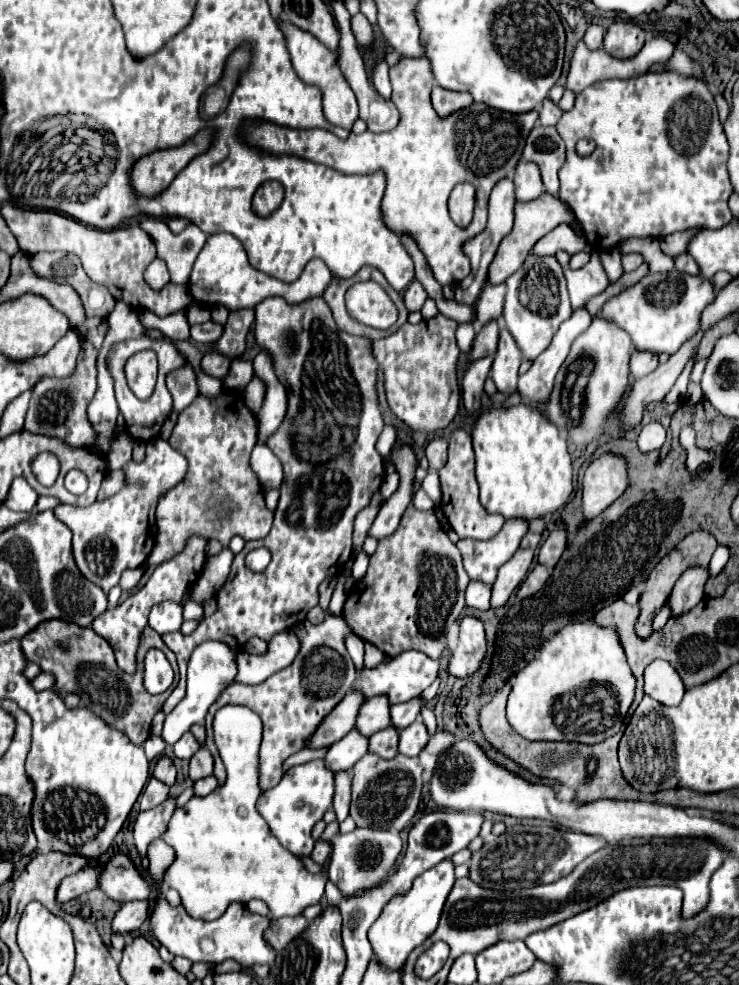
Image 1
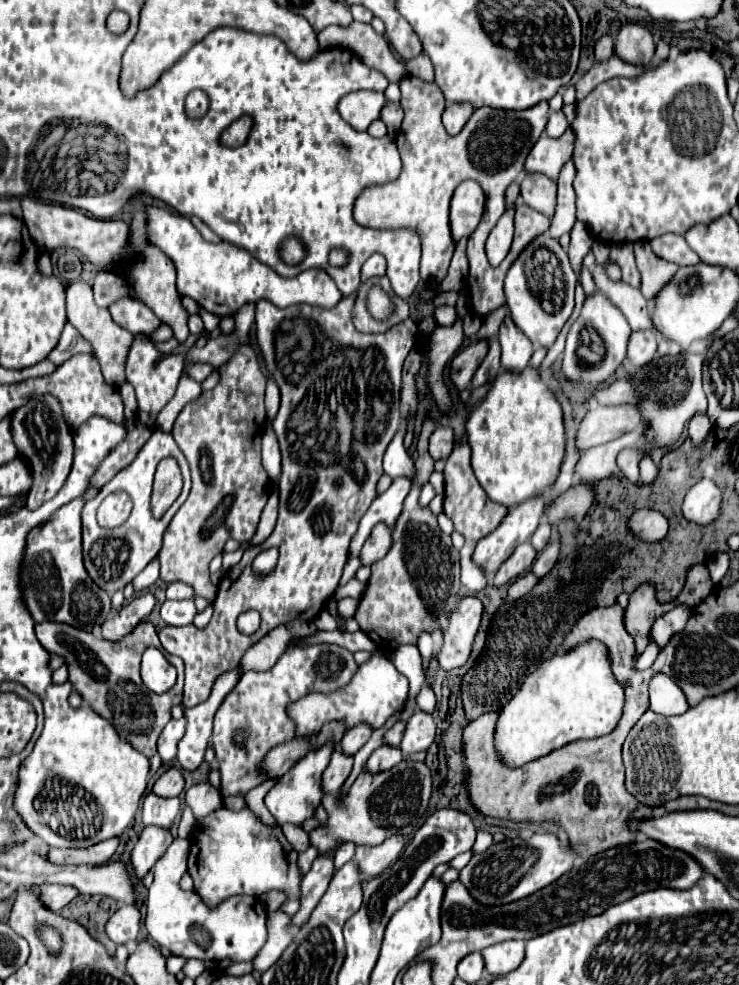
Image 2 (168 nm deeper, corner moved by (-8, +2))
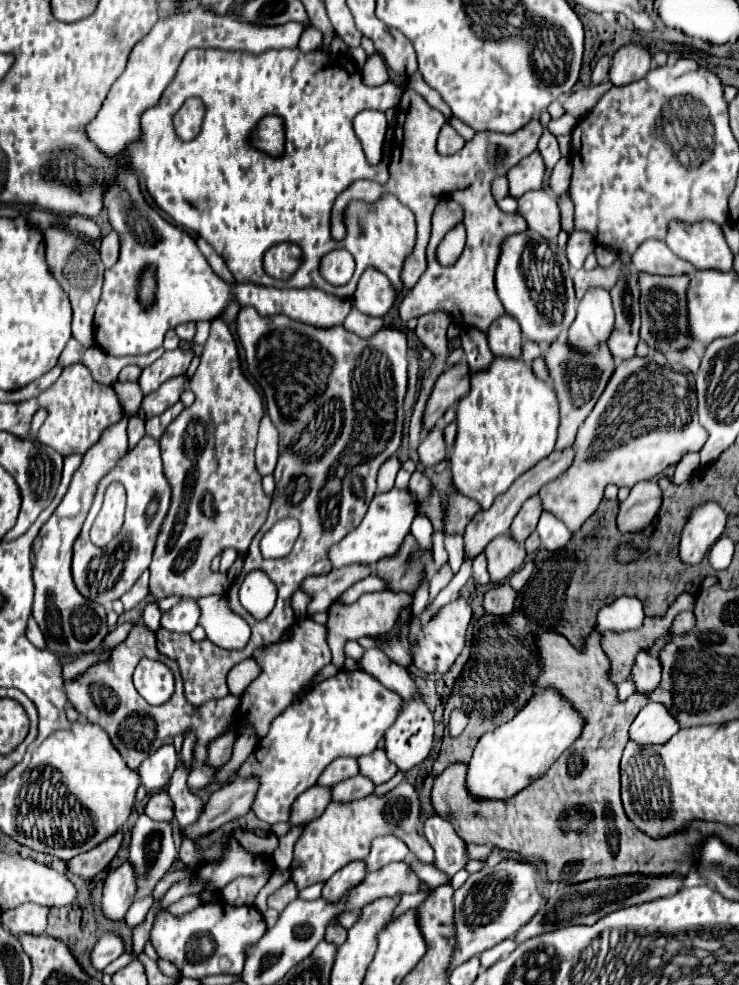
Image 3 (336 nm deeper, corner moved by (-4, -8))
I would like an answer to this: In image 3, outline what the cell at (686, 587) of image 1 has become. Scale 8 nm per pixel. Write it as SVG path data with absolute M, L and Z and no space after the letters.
M642 650L636 656L636 664L632 668L632 680L636 686L636 692L646 696L660 684L660 660L648 656L646 650Z

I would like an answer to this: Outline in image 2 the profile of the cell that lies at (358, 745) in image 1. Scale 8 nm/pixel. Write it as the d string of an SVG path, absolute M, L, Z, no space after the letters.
M336 750L332 752L332 758L330 758L330 764L322 776L322 788L326 794L336 794L340 790L340 786L344 784L344 780L348 778L350 770L352 770L352 762L354 758L350 754L344 754L342 750Z

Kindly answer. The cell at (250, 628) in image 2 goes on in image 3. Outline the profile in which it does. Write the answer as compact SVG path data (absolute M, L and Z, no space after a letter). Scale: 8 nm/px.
M214 594L198 600L202 610L200 626L206 630L206 638L220 648L240 650L248 644L250 626L228 606L224 594Z

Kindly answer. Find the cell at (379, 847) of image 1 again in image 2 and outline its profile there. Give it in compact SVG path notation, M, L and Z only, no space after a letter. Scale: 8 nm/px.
M392 836L378 846L356 846L354 862L362 878L370 880L380 876L388 868L388 864L394 864L400 858L404 844L406 844L404 836Z

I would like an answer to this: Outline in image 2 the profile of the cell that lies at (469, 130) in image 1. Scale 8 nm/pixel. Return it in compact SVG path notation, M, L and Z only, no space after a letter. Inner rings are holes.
M404 76L400 80L400 92L402 92L400 104L404 104L404 124L402 124L402 128L400 128L400 132L396 136L396 144L398 144L398 150L400 150L400 156L402 156L404 170L390 184L366 188L360 194L360 198L356 200L354 218L356 218L356 222L360 222L364 226L370 226L370 228L384 228L384 230L390 230L390 228L392 230L408 228L408 230L414 230L420 236L420 240L422 240L420 278L428 280L426 286L430 288L428 292L422 294L422 300L432 300L434 298L434 288L448 274L448 266L450 266L450 260L452 260L452 254L454 254L454 248L456 248L456 242L452 242L452 238L454 240L456 238L460 240L460 236L468 238L466 253L469 262L469 272L465 280L466 290L469 294L471 310L482 314L482 316L486 316L488 312L492 312L492 310L496 310L496 308L500 308L500 306L506 304L503 281L506 278L509 267L520 256L522 250L536 236L545 233L548 230L548 226L550 226L550 218L544 218L544 214L532 210L530 206L518 204L516 216L514 216L514 236L510 250L498 267L488 270L488 258L486 252L484 252L484 244L486 244L490 230L496 226L496 218L499 220L505 213L506 189L514 180L518 180L520 174L524 172L526 156L528 156L528 152L532 150L532 146L536 144L536 140L540 138L540 134L546 128L546 122L548 122L548 102L540 102L540 104L532 106L532 110L522 110L522 112L512 112L512 110L506 110L504 112L504 110L496 110L496 108L490 108L490 106L480 108L480 110L476 110L470 116L470 120L466 122L466 126L462 128L460 134L448 136L442 123L442 114L446 107L446 101L440 88L436 86L436 82L426 82L426 80L416 78L416 76ZM448 206L450 206L452 234L450 234L450 226L448 226Z

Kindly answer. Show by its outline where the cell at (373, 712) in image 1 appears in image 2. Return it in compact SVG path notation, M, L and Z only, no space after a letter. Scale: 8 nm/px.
M364 724L354 726L354 728L348 730L346 736L342 738L340 748L342 748L342 752L346 752L346 754L356 754L356 752L366 744L366 740L368 740L370 736L372 736L372 726L364 726Z

